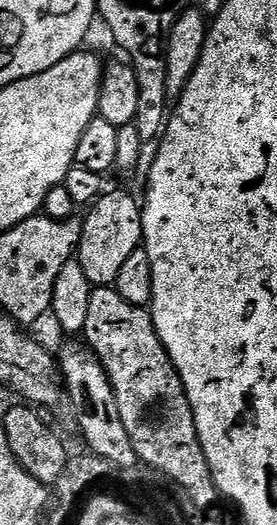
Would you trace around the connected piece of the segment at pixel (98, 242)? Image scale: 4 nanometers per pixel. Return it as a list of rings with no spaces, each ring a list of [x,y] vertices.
[[[105,191],[97,201],[92,202],[87,213],[88,218],[83,218],[80,231],[78,250],[80,266],[82,271],[86,271],[86,279],[90,279],[92,286],[115,286],[122,263],[136,249],[141,248],[144,239],[144,228],[142,227],[144,215],[141,202],[137,198],[135,201],[128,193]]]

